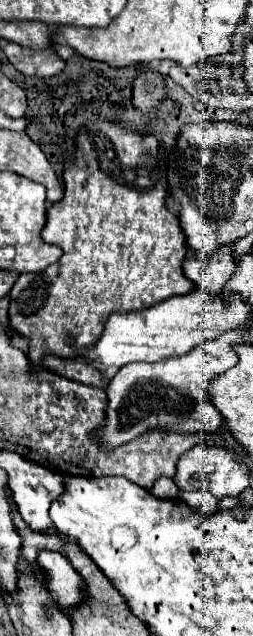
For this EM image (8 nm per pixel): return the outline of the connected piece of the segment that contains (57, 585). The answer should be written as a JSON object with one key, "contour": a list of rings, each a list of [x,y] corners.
{"contour":[[[42,550],[38,554],[38,566],[46,570],[48,576],[48,590],[52,598],[56,600],[56,606],[60,612],[68,614],[70,608],[82,602],[84,590],[82,590],[82,578],[72,568],[66,556],[60,552]]]}

